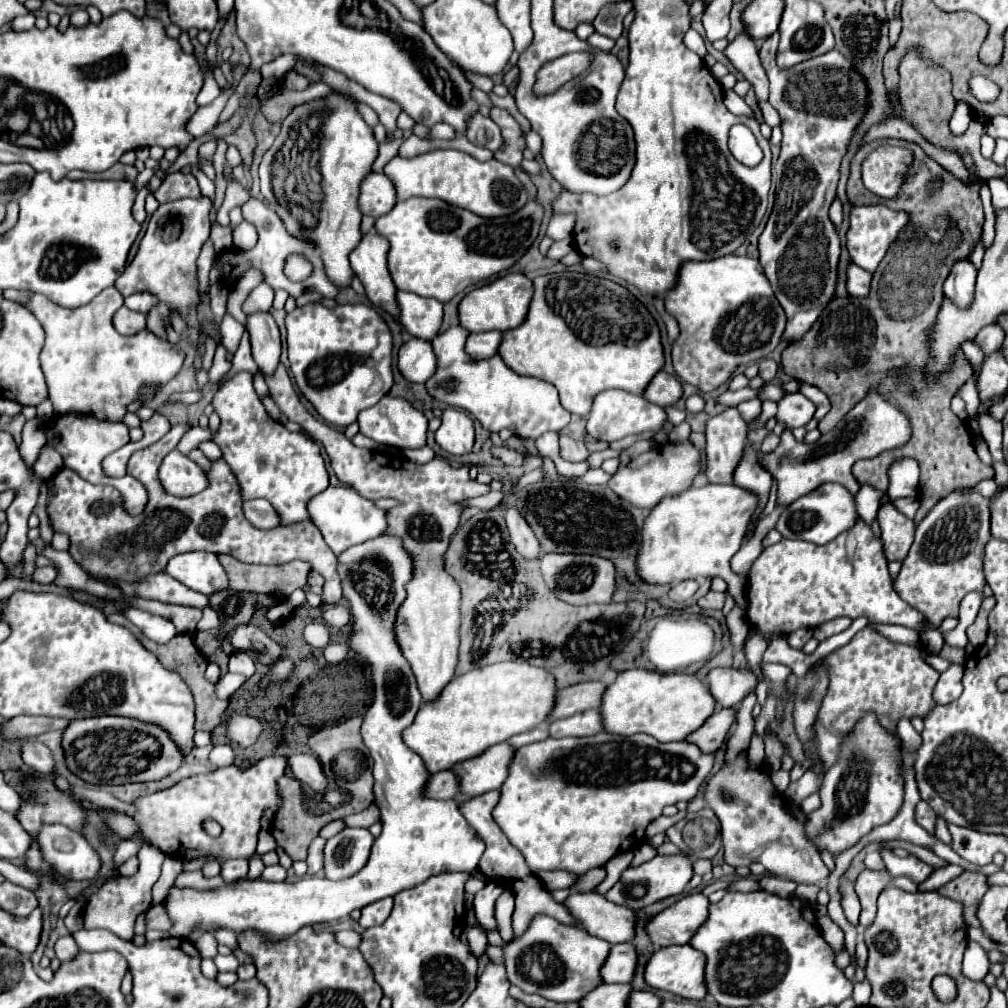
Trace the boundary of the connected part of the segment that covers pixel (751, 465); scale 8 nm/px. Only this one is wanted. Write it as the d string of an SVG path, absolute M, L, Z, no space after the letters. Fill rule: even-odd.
M746 444L744 458L734 474L734 484L756 494L756 498L758 498L758 508L754 510L754 514L748 522L748 532L756 526L762 510L766 508L768 498L770 498L770 488L772 488L772 476L766 470L760 470L760 466L756 466L756 450L758 450L758 446Z

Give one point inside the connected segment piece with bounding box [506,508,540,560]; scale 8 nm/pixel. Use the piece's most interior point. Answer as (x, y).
(524, 541)

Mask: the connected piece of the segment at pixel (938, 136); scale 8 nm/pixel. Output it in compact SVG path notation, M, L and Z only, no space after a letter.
M914 46L904 54L904 58L902 58L900 66L898 66L898 74L900 74L898 100L900 100L900 106L902 106L902 118L904 120L908 120L936 148L956 150L962 160L964 160L964 154L970 154L972 162L974 162L974 174L976 176L980 176L984 180L990 180L994 176L1004 176L1006 174L1004 168L992 164L990 160L986 160L980 154L980 138L982 138L982 134L986 134L986 124L972 120L964 134L960 134L960 136L952 134L948 124L950 124L952 112L956 108L956 100L952 96L952 82L950 82L948 70L924 60L920 50Z

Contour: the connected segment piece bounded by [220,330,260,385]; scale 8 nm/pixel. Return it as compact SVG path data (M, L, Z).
M245 330L240 340L240 346L238 346L238 352L235 352L232 358L232 367L221 380L220 385L240 371L248 371L253 375L260 372L257 364L254 364L250 345L249 333Z

